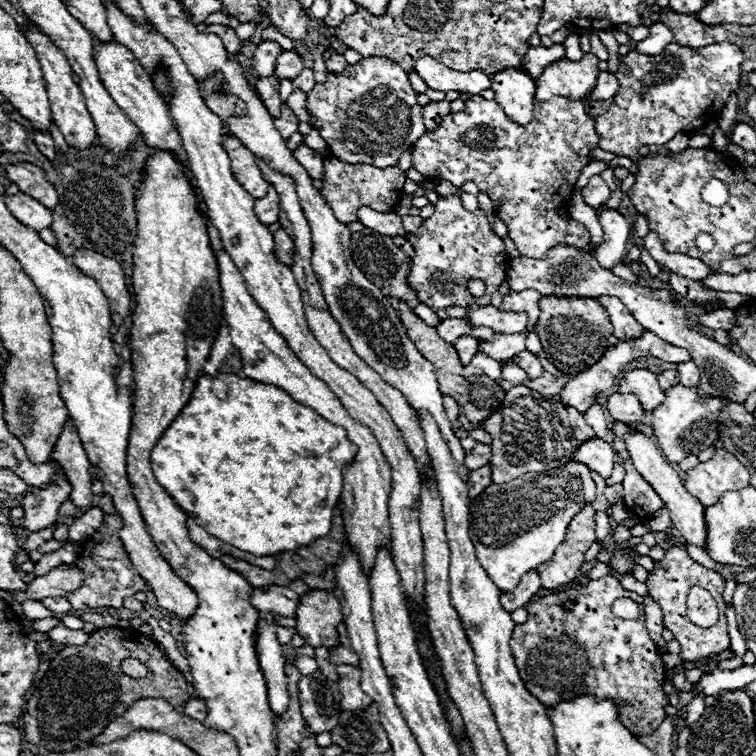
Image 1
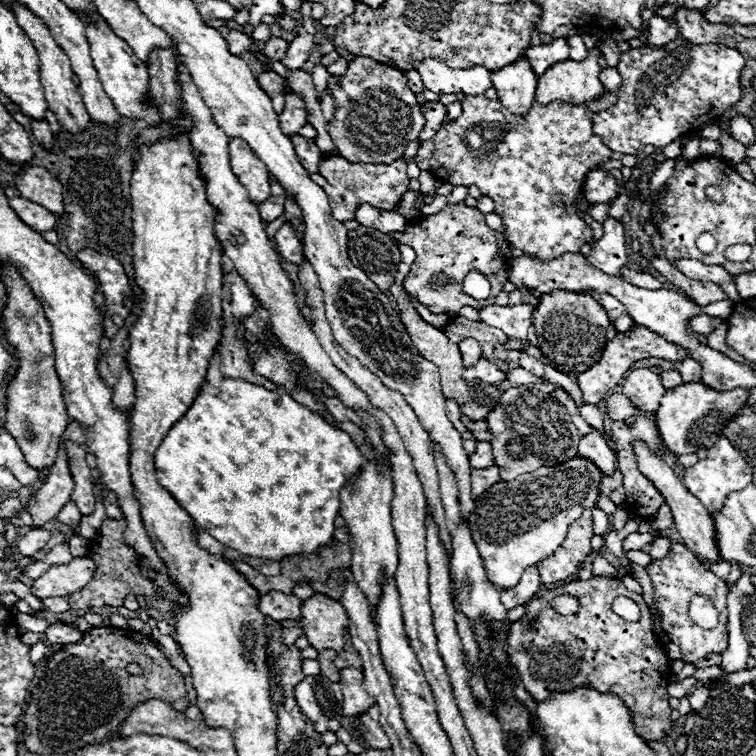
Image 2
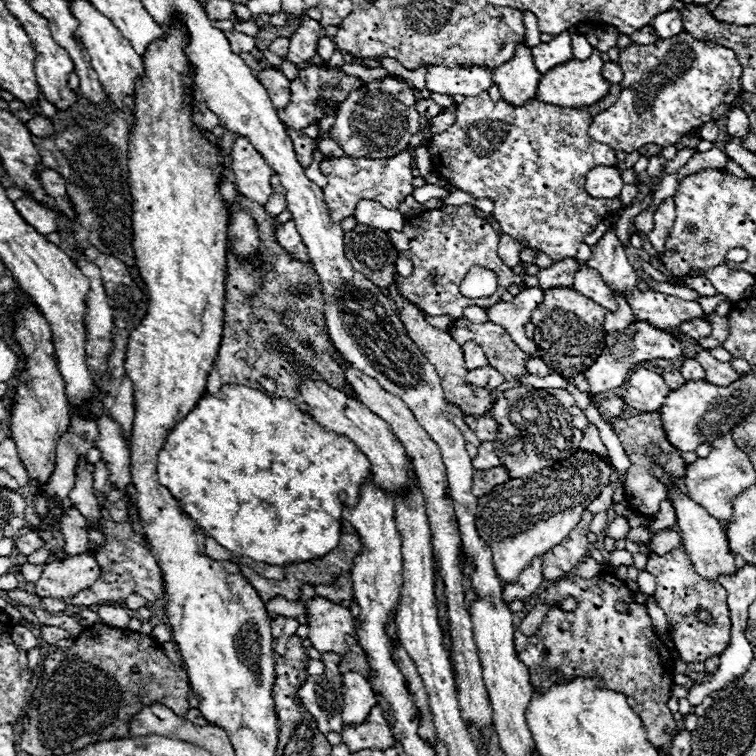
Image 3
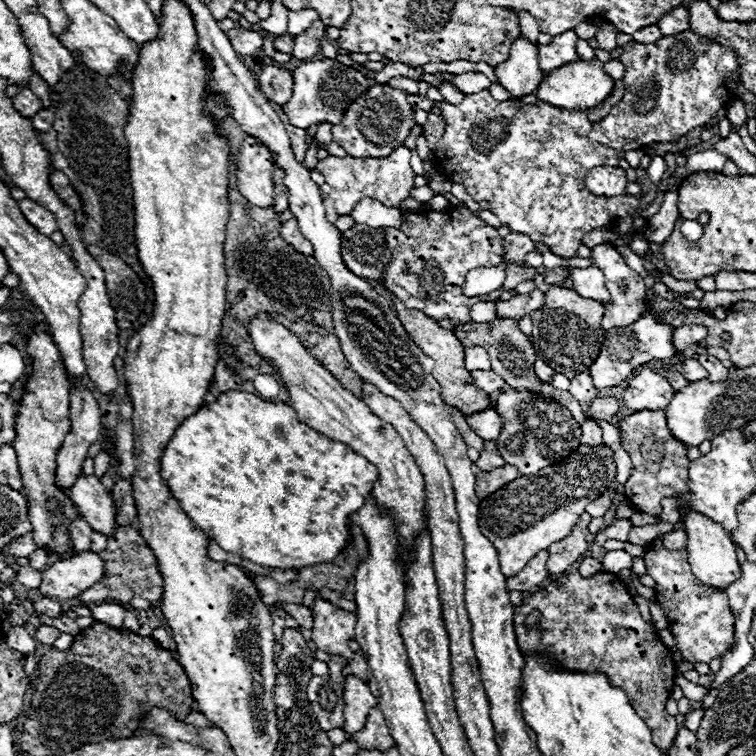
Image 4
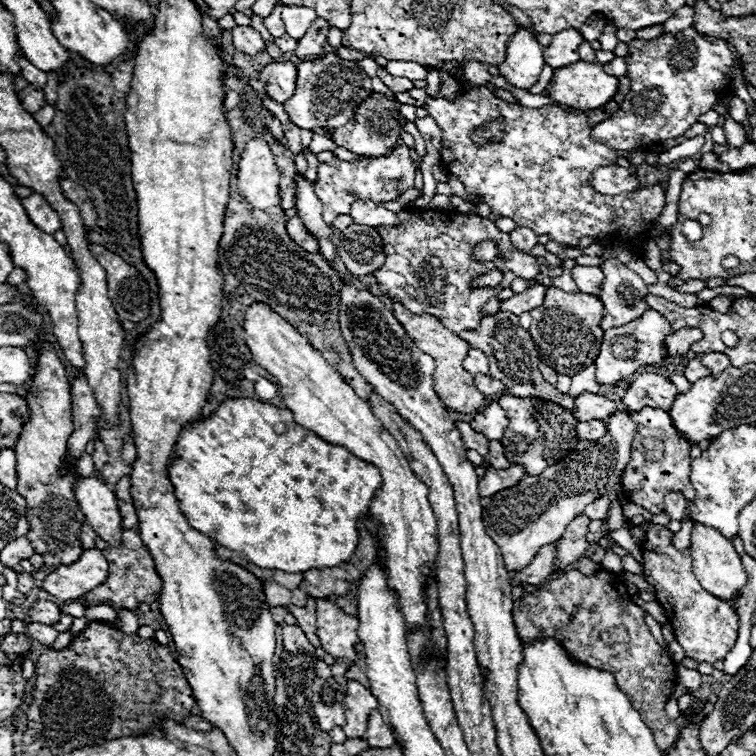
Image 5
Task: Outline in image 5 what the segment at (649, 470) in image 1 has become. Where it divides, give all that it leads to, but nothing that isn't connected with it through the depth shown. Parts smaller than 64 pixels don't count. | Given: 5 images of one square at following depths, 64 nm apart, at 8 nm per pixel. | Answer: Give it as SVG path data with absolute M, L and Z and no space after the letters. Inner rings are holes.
M696 522L690 552L692 552L692 570L694 570L694 576L698 578L700 586L706 592L712 592L712 596L720 596L724 602L734 602L736 592L740 592L740 588L744 588L748 576L744 574L742 560L736 554L730 540L726 540L718 530L706 528Z

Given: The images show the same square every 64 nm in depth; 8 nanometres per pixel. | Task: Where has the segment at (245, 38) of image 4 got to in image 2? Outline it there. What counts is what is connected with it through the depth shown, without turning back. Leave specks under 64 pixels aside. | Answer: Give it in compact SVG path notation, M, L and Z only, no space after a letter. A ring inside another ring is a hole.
M218 28L218 32L222 32L224 40L228 42L230 52L240 54L240 52L250 50L250 46L252 46L252 38L246 36L246 34L242 34L242 32L238 32L238 30L232 30L232 28Z

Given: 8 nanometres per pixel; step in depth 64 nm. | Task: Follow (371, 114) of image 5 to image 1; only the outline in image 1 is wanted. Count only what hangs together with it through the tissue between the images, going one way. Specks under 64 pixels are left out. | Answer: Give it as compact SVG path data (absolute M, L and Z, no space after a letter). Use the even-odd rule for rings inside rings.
M370 56L348 64L340 74L328 74L328 80L316 84L308 94L306 108L332 156L348 164L386 168L394 166L402 152L426 132L422 106L416 96L408 82L408 72L392 60Z

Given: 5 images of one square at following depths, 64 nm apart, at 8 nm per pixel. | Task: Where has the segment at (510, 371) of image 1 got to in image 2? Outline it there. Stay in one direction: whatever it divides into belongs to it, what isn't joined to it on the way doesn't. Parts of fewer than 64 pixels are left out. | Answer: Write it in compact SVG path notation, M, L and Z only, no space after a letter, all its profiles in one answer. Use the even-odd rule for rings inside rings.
M518 368L518 370L508 372L508 374L506 374L506 380L510 380L512 384L524 384L524 386L530 386L530 384L544 384L544 378L532 376L532 374L526 372L524 368Z

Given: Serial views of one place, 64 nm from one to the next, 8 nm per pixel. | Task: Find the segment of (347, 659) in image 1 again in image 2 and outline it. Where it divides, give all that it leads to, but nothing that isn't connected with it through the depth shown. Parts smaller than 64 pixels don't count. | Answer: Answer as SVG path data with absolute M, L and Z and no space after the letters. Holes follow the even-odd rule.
M348 648L348 650L344 650L344 652L338 652L338 656L336 656L334 664L336 664L336 668L338 668L338 670L348 668L348 666L352 666L352 668L358 668L358 670L360 670L360 668L362 668L362 658L360 658L360 654L358 654L356 650Z

